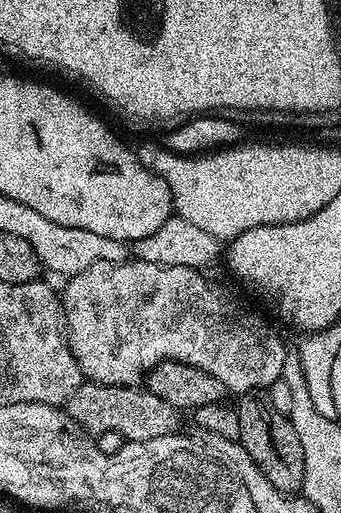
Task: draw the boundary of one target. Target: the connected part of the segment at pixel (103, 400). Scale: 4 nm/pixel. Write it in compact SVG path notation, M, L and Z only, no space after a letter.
M82 382L75 390L75 394L71 394L71 398L67 402L67 411L69 417L80 424L86 433L118 432L125 436L126 441L172 436L180 429L177 427L181 424L182 416L178 408L171 406L171 402L163 402L163 398L151 394L148 387L128 384L94 384L92 382Z

